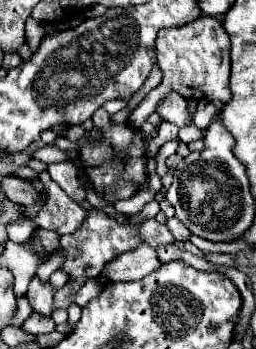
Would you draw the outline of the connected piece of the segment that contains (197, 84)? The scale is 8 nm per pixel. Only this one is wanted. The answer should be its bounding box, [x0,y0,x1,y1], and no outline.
[128,16,232,128]

